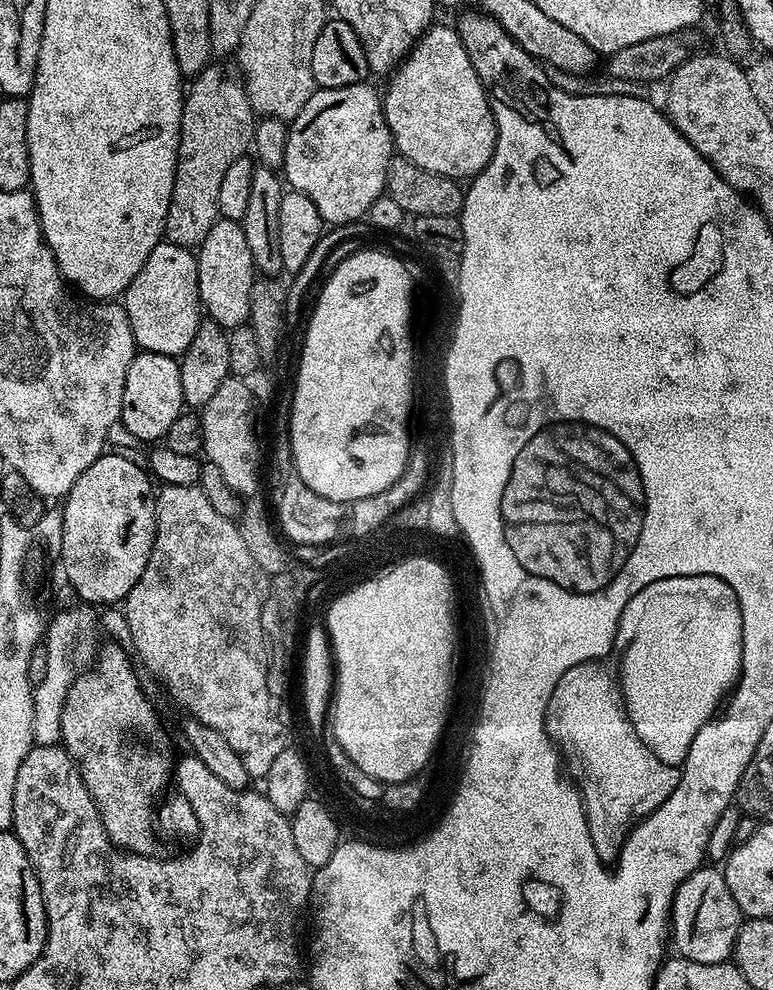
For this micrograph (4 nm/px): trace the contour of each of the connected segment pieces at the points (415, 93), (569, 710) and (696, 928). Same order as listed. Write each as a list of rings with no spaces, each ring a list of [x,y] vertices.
[[[439,22],[433,23],[400,61],[388,82],[388,89],[383,89],[382,92],[384,117],[392,131],[392,143],[399,155],[414,162],[414,166],[422,170],[453,178],[474,177],[488,165],[496,145],[496,123],[492,117],[492,104],[455,27],[448,25],[447,28]]]
[[[589,662],[566,668],[549,695],[544,721],[549,738],[559,748],[561,757],[566,761],[567,771],[574,777],[580,789],[582,816],[588,821],[587,832],[594,842],[594,850],[598,850],[600,860],[612,862],[619,854],[624,839],[627,836],[629,839],[636,825],[651,812],[658,810],[658,806],[662,806],[662,802],[666,802],[670,794],[674,794],[680,781],[681,769],[654,758],[651,750],[638,738],[624,708],[620,681],[614,675],[613,669],[611,672],[606,665],[604,662]]]
[[[702,866],[680,883],[672,900],[670,936],[673,947],[676,946],[677,953],[686,960],[703,965],[725,963],[735,951],[743,921],[743,912],[730,893],[723,873],[717,867]]]

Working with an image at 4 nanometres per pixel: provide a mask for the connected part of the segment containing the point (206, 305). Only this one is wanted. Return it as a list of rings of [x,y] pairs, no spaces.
[[[217,219],[215,226],[210,230],[210,234],[206,234],[206,238],[200,244],[196,256],[196,265],[198,266],[200,302],[207,319],[218,322],[225,330],[247,325],[249,323],[250,292],[254,283],[254,269],[250,246],[246,246],[246,234],[243,227],[235,220]]]

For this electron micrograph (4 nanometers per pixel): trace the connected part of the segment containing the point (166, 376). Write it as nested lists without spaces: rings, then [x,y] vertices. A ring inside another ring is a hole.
[[[137,351],[136,357],[130,362],[130,366],[126,370],[126,386],[122,390],[122,410],[119,419],[122,428],[124,424],[125,430],[136,440],[156,440],[152,442],[160,442],[167,437],[170,426],[174,426],[174,422],[185,411],[185,408],[179,359],[166,354]]]

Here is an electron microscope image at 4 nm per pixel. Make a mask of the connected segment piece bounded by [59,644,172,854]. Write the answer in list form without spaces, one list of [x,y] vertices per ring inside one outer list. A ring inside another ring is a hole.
[[[116,644],[105,648],[103,645],[91,667],[77,677],[66,694],[59,743],[78,765],[82,782],[98,806],[106,834],[125,852],[148,854],[153,851],[156,796],[165,795],[164,787],[172,776],[172,760],[156,748],[128,744],[124,736],[131,732],[148,736],[155,728],[156,712],[127,654]]]

